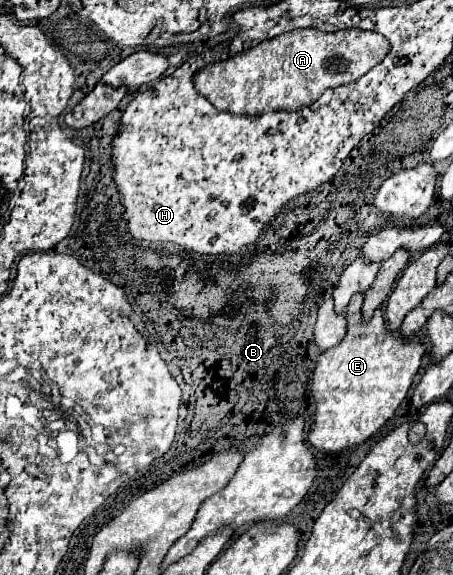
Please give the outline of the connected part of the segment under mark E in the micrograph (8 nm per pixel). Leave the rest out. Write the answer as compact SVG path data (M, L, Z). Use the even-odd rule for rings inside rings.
M362 294L352 296L346 308L348 330L344 340L320 354L312 374L312 398L316 404L308 442L320 452L342 452L366 442L378 432L406 398L408 388L422 364L424 348L418 342L396 338L376 310L370 322L360 320Z

